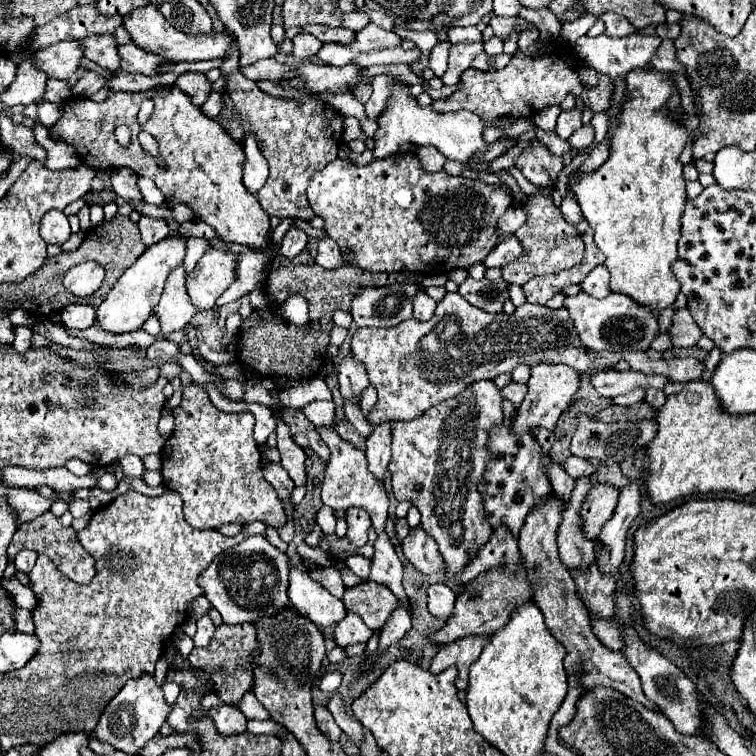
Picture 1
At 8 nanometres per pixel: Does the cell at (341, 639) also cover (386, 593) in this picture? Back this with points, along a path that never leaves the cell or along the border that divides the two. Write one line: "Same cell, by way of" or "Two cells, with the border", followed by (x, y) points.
Two cells, with the border (347, 612), (356, 613), (364, 620), (366, 626), (374, 631)

